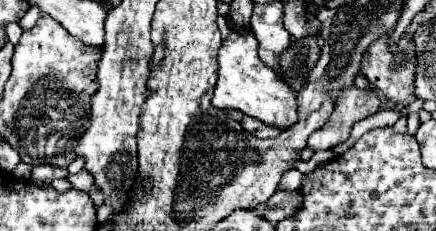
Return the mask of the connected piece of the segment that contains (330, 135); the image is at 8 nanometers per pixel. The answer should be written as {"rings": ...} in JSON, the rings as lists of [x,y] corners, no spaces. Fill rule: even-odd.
{"rings":[[[356,86],[336,92],[336,108],[328,120],[326,126],[316,130],[308,138],[308,148],[312,152],[320,150],[330,150],[336,144],[344,142],[350,136],[350,128],[354,122],[372,116],[380,110],[380,98],[376,92],[366,92],[358,90]]]}

